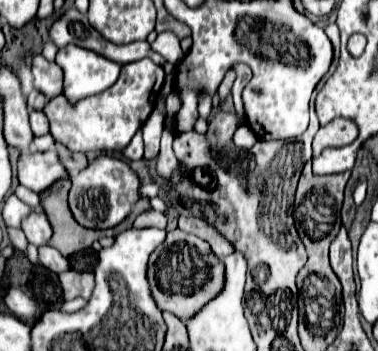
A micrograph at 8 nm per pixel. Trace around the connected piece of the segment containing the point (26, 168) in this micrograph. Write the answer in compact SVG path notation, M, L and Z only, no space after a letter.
M55 149L43 153L21 153L17 161L17 179L19 185L31 191L45 191L53 179L61 179L61 175L69 177L65 167L61 165Z

